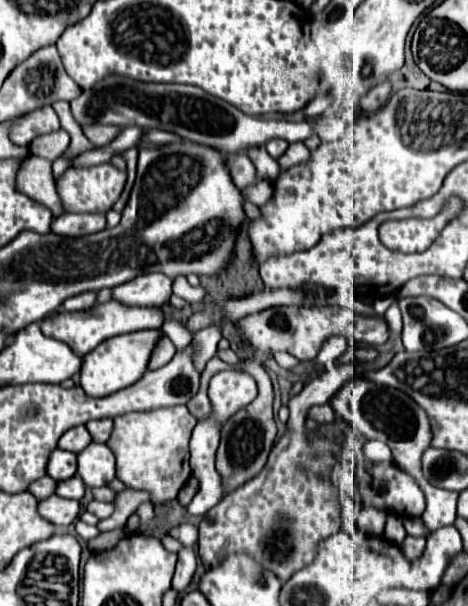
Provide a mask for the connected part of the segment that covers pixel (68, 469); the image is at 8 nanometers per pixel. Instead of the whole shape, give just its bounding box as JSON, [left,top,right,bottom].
[46,449,76,481]

